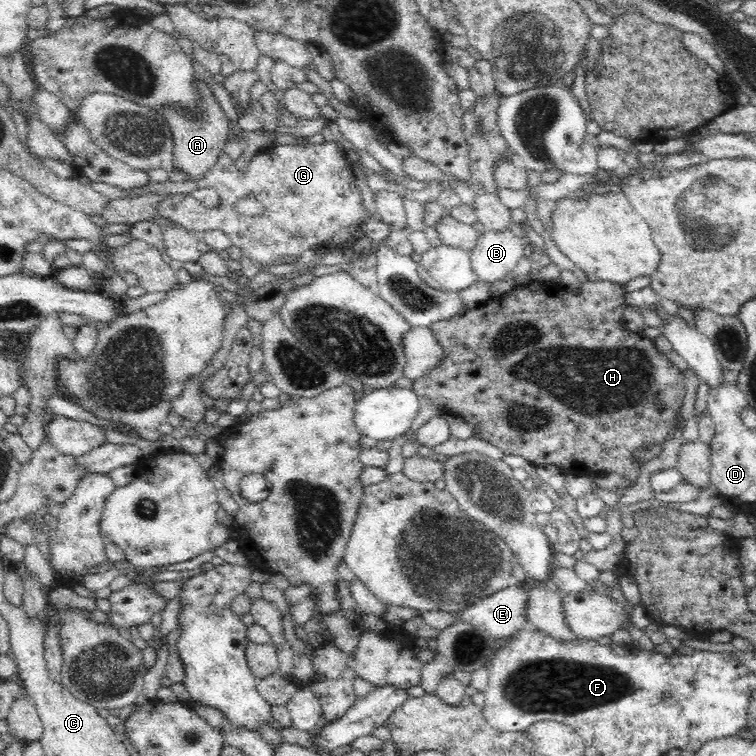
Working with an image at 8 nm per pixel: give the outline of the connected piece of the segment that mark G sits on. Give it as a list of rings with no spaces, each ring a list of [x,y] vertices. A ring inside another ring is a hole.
[[[333,139],[322,143],[307,143],[306,145],[272,146],[265,152],[256,152],[251,158],[245,173],[240,173],[234,165],[234,160],[223,152],[218,156],[214,166],[205,172],[202,183],[218,193],[218,196],[221,197],[219,205],[208,208],[194,199],[191,194],[170,195],[160,202],[160,206],[156,210],[156,218],[162,216],[162,218],[173,220],[180,227],[194,231],[197,235],[204,231],[221,230],[230,237],[234,246],[241,248],[242,256],[246,256],[258,266],[261,264],[269,265],[274,260],[286,256],[300,257],[304,250],[314,249],[321,246],[326,240],[330,240],[332,235],[341,228],[360,226],[364,220],[372,218],[372,213],[364,207],[360,189],[356,187],[354,181],[355,175],[352,165],[345,153],[338,149]],[[248,195],[256,195],[256,199],[264,203],[264,206],[266,206],[264,214],[244,216],[235,211],[233,207],[235,202]]]

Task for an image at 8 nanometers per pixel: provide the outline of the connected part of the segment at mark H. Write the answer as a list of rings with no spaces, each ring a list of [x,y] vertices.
[[[592,278],[580,286],[580,292],[570,292],[559,284],[531,281],[523,286],[517,286],[508,294],[489,297],[484,304],[471,308],[462,316],[440,320],[430,326],[429,330],[442,346],[444,356],[438,367],[413,382],[413,390],[418,396],[438,404],[442,411],[460,415],[474,429],[475,439],[484,440],[498,447],[505,455],[521,456],[536,466],[558,466],[568,473],[585,473],[594,476],[598,473],[616,472],[626,480],[626,484],[634,485],[641,468],[639,462],[635,460],[635,453],[650,451],[655,445],[666,442],[678,427],[684,429],[684,424],[678,426],[680,422],[678,414],[685,398],[685,385],[682,371],[676,369],[674,364],[654,347],[652,338],[630,332],[624,327],[622,318],[627,302],[622,288],[621,284]]]

